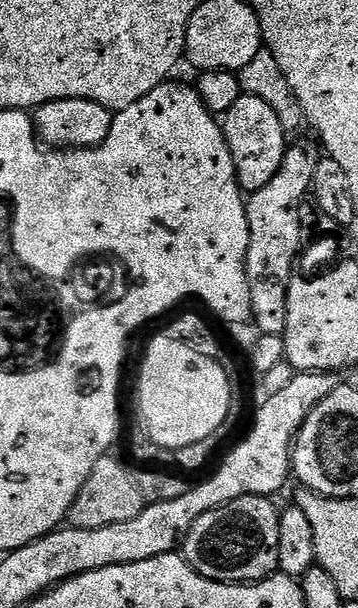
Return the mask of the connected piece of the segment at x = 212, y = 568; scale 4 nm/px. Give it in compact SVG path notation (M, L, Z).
M244 496L200 516L192 524L180 546L180 553L187 564L196 568L200 576L217 582L260 582L278 570L278 545L280 544L279 507L274 507L269 497Z

